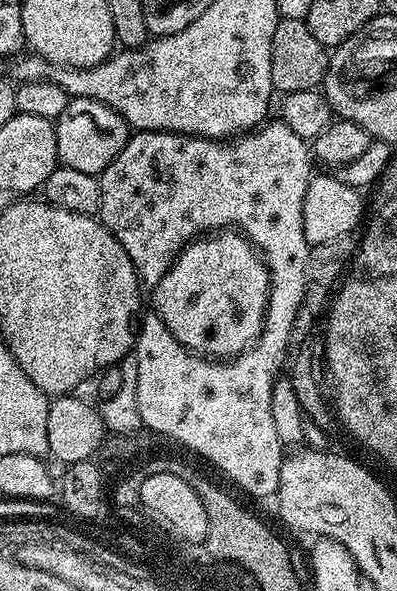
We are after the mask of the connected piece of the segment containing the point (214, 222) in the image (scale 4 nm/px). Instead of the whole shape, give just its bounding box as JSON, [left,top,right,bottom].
[99,120,315,498]

